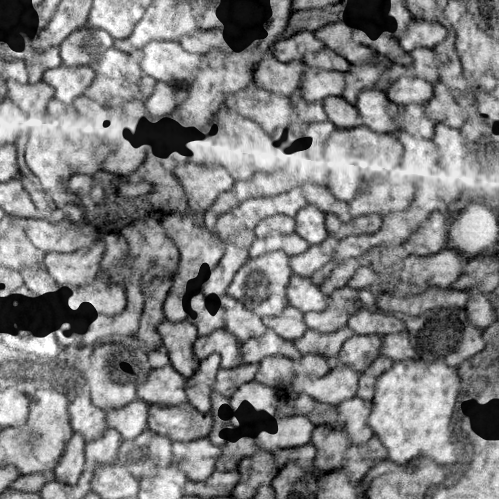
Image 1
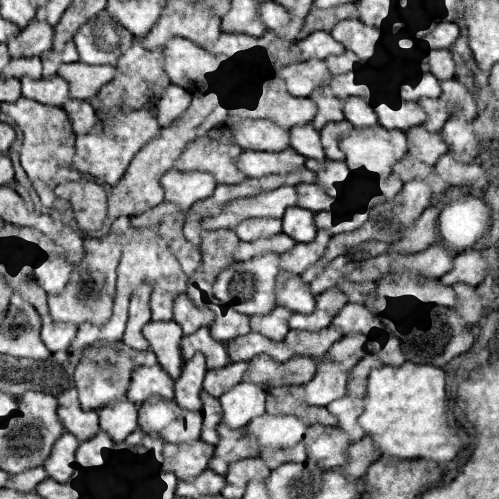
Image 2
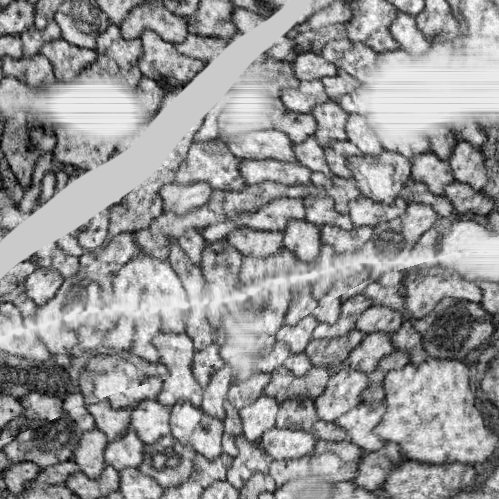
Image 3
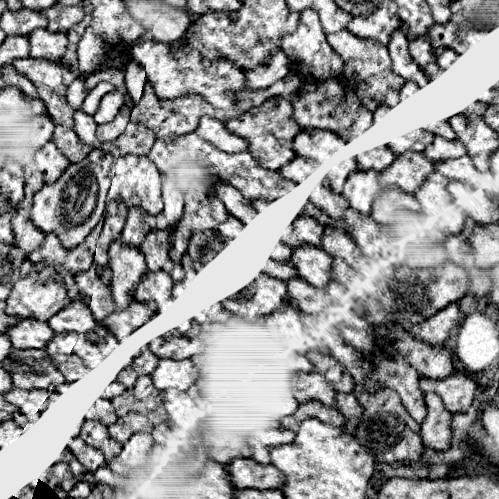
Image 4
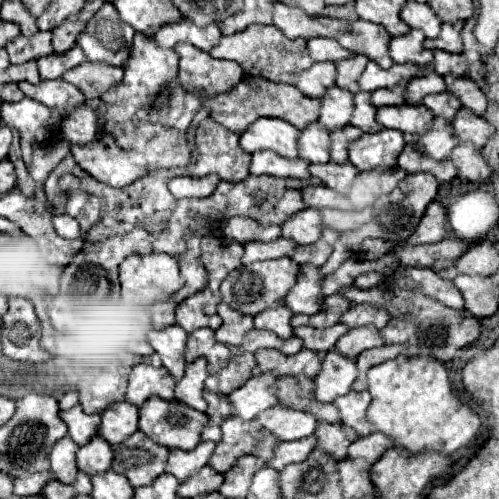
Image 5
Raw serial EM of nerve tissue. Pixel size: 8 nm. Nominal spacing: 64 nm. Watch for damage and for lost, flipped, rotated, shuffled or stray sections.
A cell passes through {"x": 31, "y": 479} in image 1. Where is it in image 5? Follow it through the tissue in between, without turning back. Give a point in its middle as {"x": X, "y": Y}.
{"x": 30, "y": 487}

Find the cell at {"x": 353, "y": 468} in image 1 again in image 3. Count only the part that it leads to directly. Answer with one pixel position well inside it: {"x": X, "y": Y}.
{"x": 379, "y": 463}

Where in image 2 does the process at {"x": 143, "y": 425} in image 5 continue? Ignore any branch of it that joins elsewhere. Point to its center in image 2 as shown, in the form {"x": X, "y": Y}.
{"x": 165, "y": 419}

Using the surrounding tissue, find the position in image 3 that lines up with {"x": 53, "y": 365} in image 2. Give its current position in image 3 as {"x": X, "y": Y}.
{"x": 54, "y": 366}

